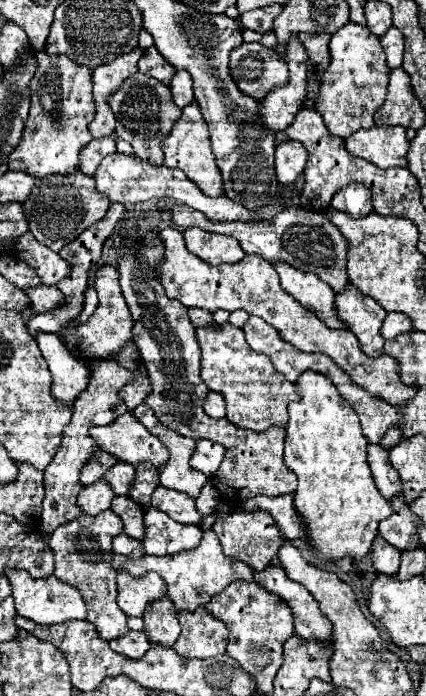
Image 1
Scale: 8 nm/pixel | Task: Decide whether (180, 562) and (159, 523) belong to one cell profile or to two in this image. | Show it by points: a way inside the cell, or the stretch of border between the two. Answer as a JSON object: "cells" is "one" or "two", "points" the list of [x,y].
{"cells":"two","points":[[142,553],[162,557],[163,555],[174,555],[175,553],[195,549],[202,541],[204,532]]}

